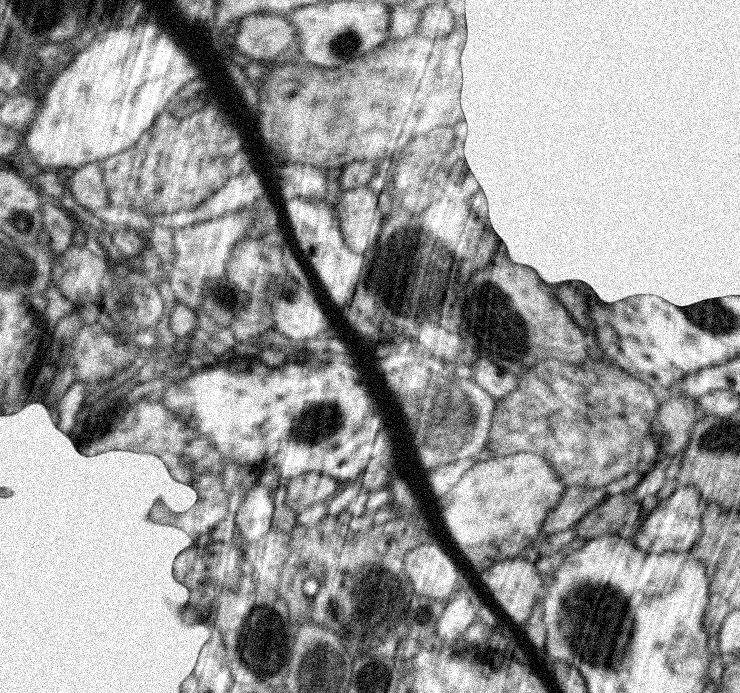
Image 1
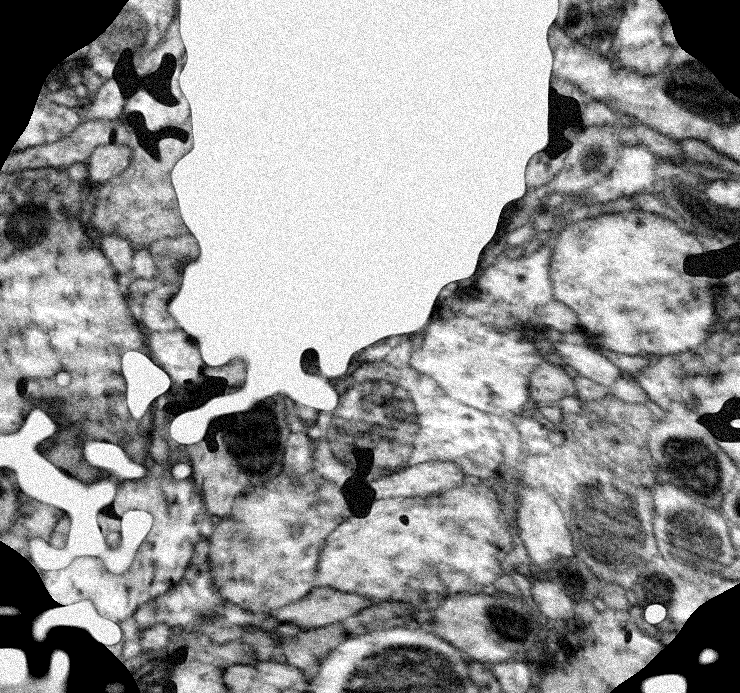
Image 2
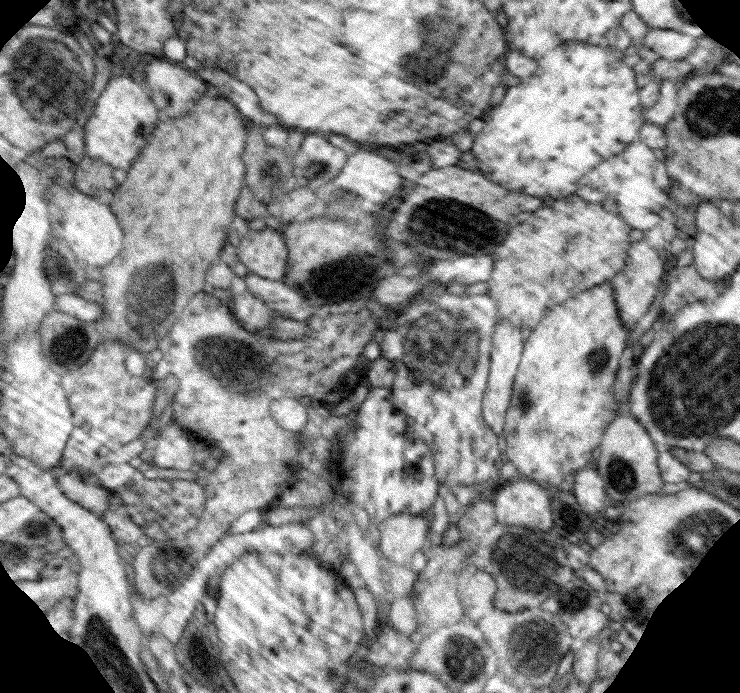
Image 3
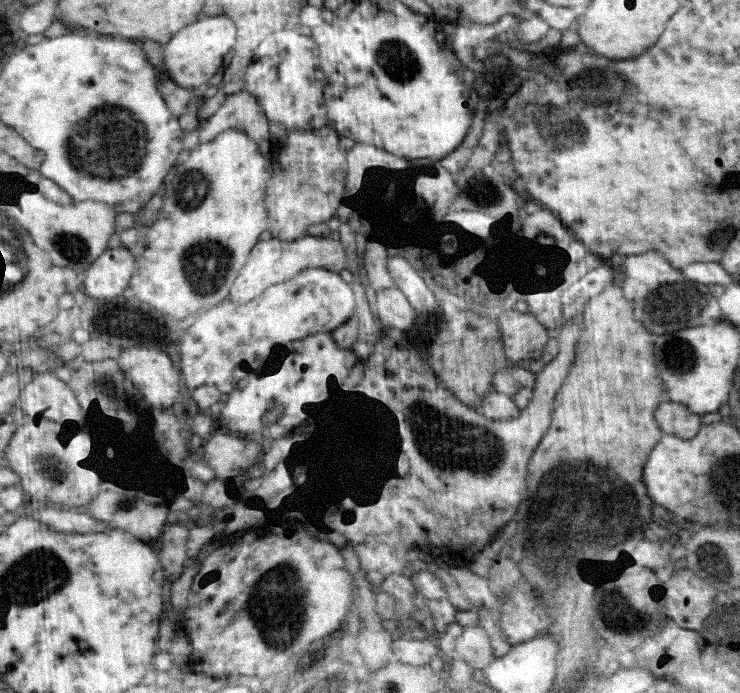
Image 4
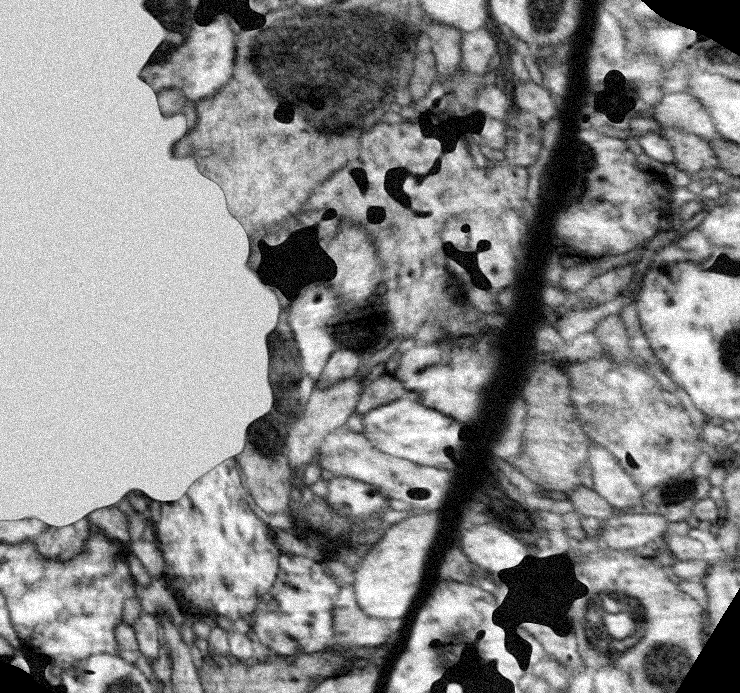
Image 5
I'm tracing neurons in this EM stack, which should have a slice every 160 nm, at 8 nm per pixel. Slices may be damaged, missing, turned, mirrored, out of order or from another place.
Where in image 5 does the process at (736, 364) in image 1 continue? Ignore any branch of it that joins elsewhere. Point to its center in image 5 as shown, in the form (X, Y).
(296, 617)

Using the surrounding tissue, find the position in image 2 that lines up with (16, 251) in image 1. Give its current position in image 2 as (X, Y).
(588, 29)

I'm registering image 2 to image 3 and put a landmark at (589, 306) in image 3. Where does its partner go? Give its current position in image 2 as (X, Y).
(332, 562)

